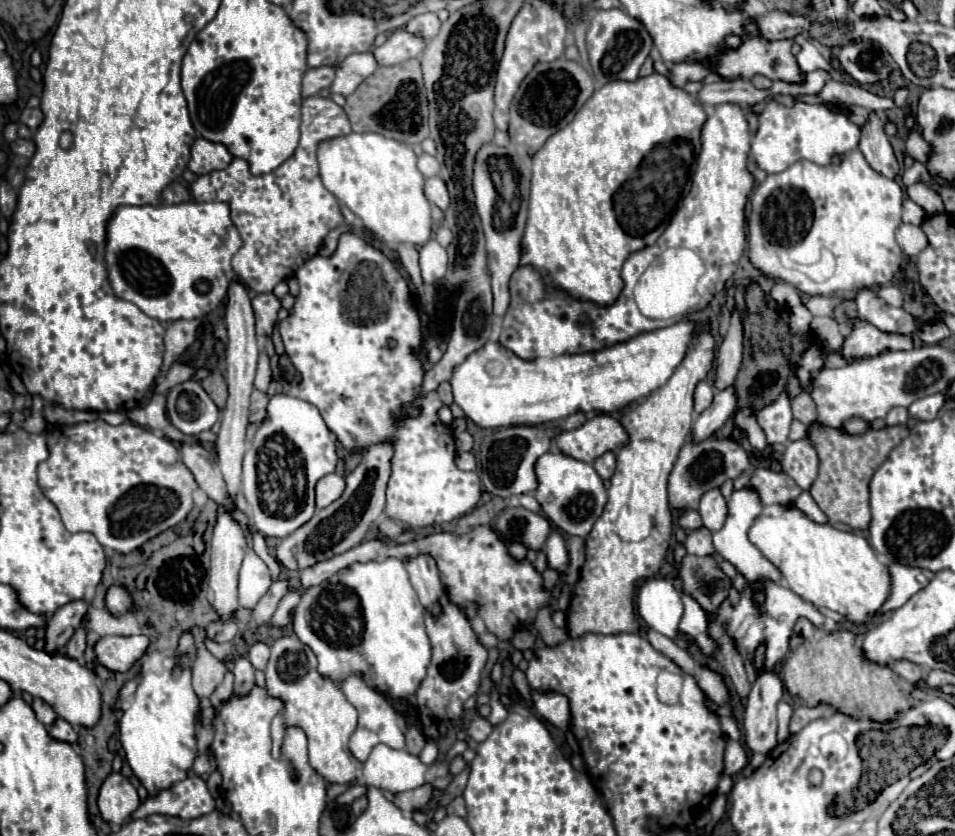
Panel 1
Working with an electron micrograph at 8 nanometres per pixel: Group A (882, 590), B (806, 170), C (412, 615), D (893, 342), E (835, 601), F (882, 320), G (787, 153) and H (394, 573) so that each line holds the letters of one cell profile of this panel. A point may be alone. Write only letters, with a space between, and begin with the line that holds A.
A E
B
C H
D
F
G

